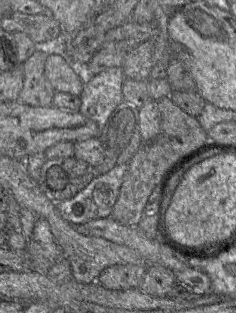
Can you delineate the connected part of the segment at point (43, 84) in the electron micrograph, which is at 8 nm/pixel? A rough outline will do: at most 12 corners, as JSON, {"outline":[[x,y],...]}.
{"outline":[[36,50],[24,63],[17,101],[52,104],[54,88],[45,75],[47,54]]}

